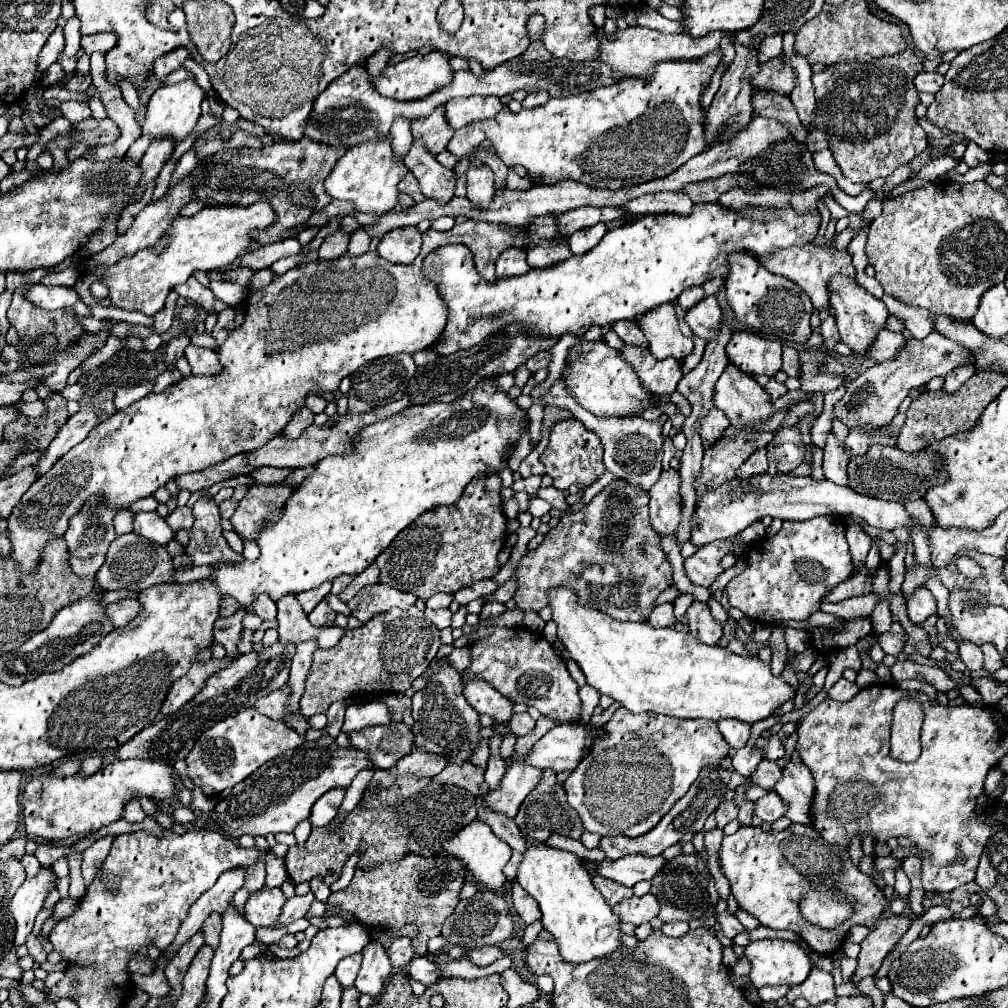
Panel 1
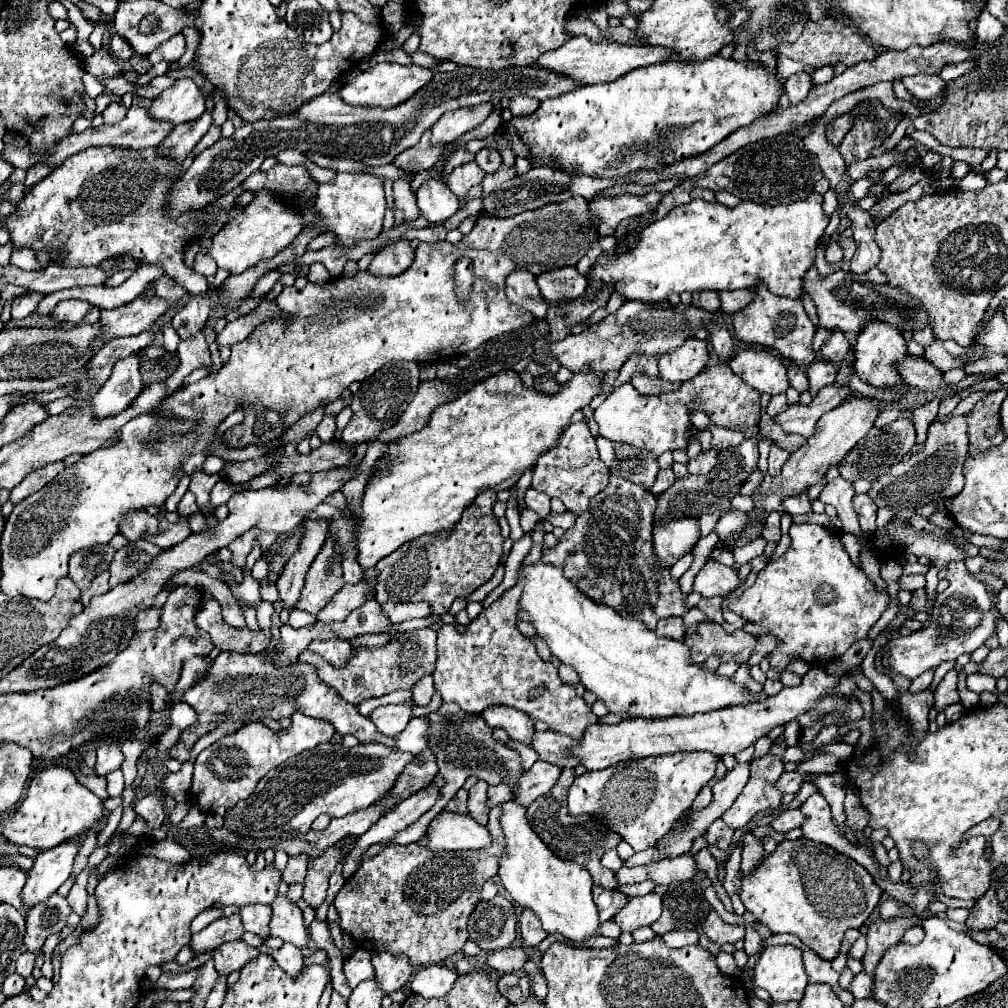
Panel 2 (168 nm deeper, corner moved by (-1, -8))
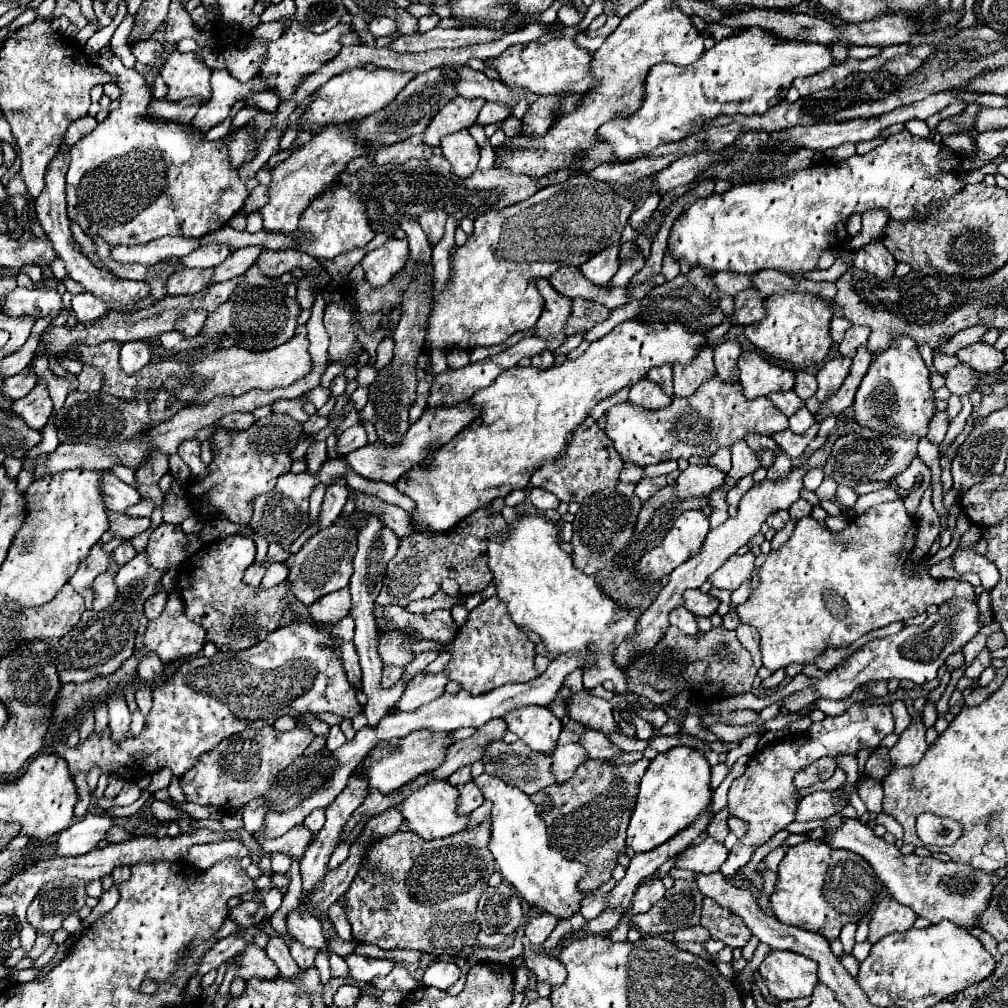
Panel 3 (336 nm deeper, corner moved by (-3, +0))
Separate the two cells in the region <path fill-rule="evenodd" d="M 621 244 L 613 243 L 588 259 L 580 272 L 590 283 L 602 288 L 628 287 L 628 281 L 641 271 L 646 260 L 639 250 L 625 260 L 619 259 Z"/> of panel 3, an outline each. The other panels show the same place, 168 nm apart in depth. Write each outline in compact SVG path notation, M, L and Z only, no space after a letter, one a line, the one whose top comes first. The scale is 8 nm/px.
M613 243L607 249L600 251L580 267L581 274L590 283L598 287L608 288L622 261L619 259L620 248L621 244Z
M639 250L635 251L635 254L630 258L622 260L620 263L620 267L618 271L616 271L616 275L612 277L612 281L610 282L610 287L628 287L628 281L632 279L632 277L641 271L645 266L646 260L644 256L640 253Z

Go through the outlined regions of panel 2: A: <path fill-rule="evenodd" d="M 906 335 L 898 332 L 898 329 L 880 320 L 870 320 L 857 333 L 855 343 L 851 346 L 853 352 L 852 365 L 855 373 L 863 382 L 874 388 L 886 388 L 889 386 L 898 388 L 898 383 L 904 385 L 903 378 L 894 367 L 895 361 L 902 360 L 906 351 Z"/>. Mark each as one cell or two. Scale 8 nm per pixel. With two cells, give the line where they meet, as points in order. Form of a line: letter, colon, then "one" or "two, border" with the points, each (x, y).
A: one

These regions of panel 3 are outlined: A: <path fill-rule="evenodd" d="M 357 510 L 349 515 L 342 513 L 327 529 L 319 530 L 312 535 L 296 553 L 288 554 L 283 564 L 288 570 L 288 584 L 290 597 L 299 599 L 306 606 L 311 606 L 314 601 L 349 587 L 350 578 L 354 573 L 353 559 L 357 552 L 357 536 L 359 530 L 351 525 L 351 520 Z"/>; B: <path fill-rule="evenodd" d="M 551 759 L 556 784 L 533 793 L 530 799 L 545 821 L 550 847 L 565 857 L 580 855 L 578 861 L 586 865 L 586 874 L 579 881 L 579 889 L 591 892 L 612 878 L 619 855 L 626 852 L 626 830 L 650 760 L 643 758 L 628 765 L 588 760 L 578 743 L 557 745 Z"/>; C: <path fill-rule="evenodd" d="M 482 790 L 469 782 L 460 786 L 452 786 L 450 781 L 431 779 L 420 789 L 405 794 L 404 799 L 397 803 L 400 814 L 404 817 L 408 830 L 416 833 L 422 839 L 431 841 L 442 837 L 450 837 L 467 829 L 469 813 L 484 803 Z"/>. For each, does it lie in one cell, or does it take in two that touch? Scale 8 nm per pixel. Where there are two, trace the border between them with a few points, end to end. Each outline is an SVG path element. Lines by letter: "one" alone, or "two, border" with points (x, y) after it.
A: one
B: two, border (587, 761), (570, 778), (556, 784)
C: two, border (457, 786), (456, 810), (460, 814), (468, 815)

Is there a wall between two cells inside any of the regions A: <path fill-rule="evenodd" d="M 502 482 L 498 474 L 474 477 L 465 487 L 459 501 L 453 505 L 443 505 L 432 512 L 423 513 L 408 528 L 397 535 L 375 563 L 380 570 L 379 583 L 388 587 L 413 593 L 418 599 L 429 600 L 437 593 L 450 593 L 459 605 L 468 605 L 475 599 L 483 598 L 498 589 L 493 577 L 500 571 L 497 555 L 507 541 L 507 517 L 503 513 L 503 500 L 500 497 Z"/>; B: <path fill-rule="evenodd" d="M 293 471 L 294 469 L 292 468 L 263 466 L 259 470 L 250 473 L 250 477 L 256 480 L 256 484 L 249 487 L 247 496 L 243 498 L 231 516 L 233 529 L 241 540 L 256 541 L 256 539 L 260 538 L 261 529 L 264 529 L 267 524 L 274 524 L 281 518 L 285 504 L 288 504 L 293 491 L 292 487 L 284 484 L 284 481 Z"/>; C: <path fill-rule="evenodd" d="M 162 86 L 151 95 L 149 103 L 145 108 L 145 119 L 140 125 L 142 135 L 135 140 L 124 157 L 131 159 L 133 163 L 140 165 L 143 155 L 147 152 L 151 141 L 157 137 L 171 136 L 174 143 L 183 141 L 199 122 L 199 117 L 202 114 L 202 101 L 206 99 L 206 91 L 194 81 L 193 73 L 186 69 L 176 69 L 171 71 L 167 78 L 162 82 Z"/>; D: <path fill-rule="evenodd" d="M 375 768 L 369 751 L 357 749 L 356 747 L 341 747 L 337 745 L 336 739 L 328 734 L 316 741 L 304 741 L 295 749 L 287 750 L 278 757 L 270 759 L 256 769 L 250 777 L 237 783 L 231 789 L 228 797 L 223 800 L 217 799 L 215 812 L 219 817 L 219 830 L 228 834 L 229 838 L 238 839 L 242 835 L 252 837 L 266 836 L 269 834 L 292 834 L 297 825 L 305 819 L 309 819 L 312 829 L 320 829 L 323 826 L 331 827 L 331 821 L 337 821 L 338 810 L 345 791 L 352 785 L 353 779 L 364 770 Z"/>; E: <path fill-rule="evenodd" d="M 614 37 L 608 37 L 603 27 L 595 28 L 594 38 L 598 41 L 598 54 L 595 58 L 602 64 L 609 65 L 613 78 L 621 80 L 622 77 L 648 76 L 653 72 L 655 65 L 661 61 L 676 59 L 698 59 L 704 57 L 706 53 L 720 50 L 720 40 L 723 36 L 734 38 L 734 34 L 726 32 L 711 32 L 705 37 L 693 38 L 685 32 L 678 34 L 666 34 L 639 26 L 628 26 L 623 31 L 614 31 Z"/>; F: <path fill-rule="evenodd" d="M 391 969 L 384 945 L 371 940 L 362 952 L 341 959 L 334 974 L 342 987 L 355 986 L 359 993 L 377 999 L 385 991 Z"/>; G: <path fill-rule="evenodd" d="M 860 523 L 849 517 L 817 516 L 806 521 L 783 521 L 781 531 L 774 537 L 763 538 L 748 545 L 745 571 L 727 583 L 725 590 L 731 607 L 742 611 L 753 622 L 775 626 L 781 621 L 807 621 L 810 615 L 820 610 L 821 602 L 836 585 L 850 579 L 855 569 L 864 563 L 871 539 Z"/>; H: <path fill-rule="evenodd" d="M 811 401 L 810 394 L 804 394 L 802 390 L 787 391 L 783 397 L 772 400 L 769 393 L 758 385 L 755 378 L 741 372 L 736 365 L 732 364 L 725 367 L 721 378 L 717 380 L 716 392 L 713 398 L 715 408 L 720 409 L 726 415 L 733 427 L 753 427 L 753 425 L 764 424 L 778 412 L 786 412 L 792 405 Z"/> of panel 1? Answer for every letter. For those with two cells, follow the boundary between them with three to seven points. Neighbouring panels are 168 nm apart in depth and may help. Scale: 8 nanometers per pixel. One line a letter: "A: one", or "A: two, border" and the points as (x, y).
A: two, border (492, 578), (478, 580), (451, 593)
B: two, border (256, 484), (270, 484), (283, 484)
C: two, border (193, 79), (187, 78), (173, 84), (163, 84)
D: two, border (344, 791), (338, 787), (325, 792), (312, 805), (308, 818)
E: one
F: two, border (362, 952), (361, 964), (354, 979), (354, 985)
G: two, border (846, 518), (845, 537), (851, 562), (855, 568)
H: one

